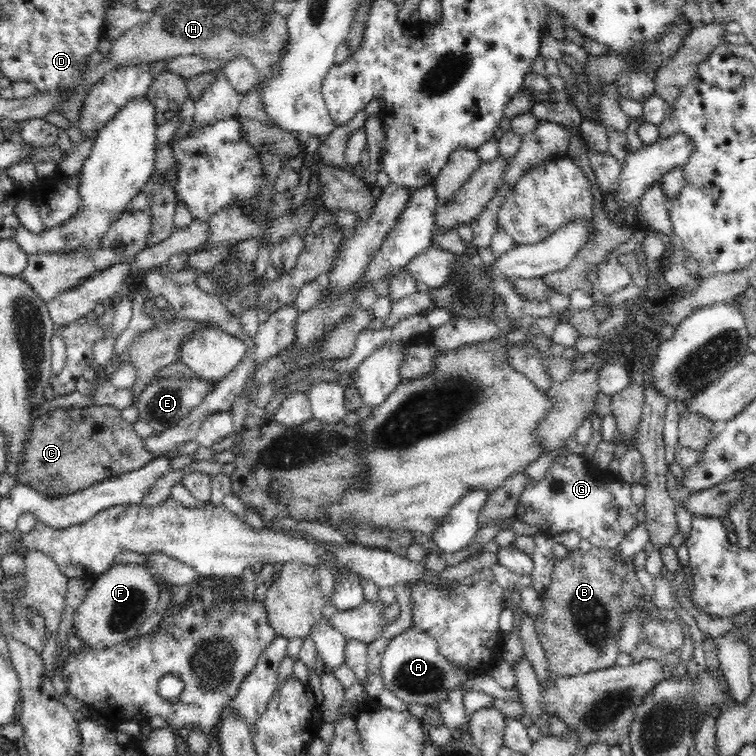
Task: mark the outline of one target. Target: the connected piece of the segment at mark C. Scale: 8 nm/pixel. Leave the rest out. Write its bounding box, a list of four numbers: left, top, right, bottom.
[17,406,158,498]

